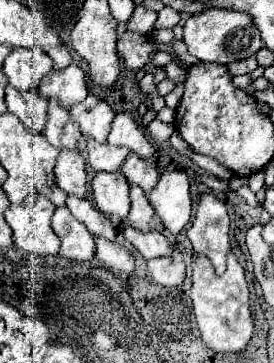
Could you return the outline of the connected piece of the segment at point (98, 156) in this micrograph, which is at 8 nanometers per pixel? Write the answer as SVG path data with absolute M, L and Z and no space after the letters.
M87 142L87 150L89 150L89 166L95 172L119 172L125 158L129 156L127 148L119 148L119 146L111 146L111 144L103 144L99 146L97 142Z

